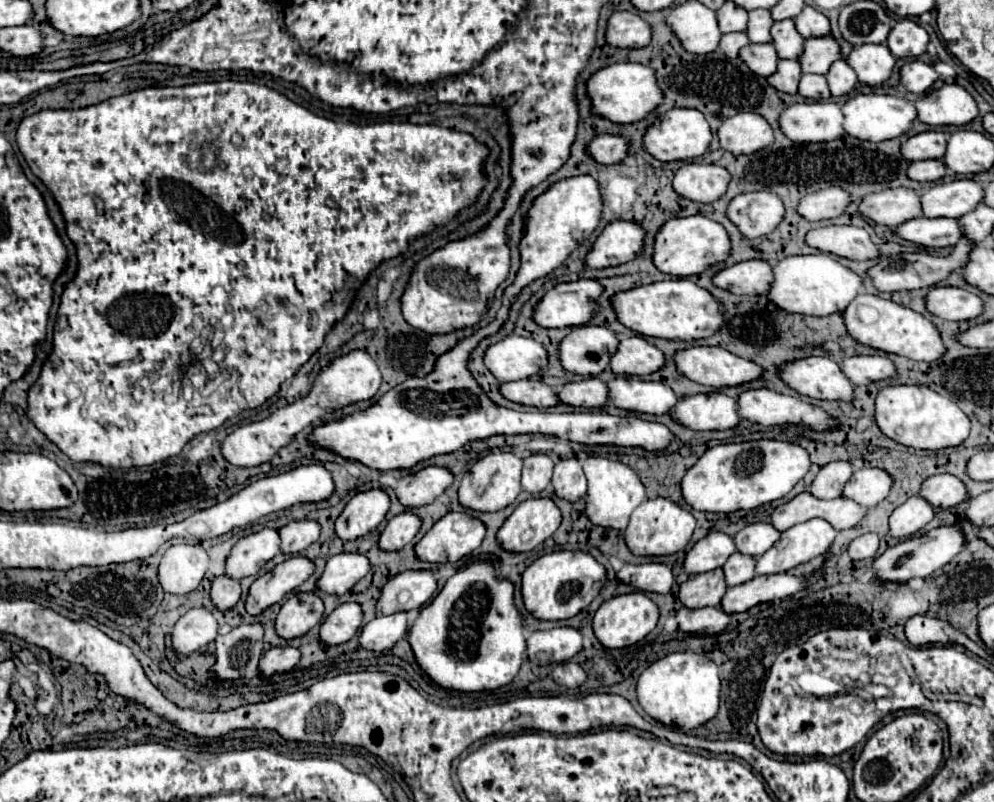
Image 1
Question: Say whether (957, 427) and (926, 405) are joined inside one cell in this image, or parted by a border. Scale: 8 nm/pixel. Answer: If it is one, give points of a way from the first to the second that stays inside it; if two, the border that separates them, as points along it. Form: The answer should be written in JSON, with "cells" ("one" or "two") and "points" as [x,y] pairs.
{"cells":"one","points":[[944,415]]}

